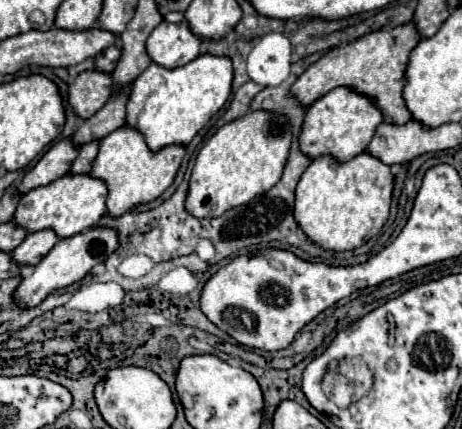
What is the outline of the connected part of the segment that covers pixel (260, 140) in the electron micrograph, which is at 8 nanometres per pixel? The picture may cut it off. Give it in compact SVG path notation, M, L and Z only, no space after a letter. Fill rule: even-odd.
M248 111L244 117L222 125L196 157L186 209L198 217L214 217L262 195L282 177L290 145L290 119L276 111Z

